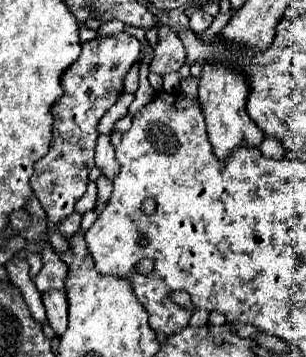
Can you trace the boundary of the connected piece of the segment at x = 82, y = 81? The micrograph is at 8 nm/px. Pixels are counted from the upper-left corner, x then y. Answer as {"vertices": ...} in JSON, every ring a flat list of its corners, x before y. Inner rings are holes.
{"vertices":[[121,31,113,37,95,37,89,43,83,43,77,63,73,63,73,67,69,67,69,71,65,71,65,75,61,77,65,97,59,99,59,103,55,103,53,107,53,143,49,155,37,161,31,179,33,193,49,219,49,241,55,253,69,251,69,241,63,235,57,235,53,227,57,221,73,213,75,203,87,191,89,171,95,167,95,145,99,137,97,123,123,93,123,79,133,67,133,63,139,59,139,55,141,43,127,31]]}

